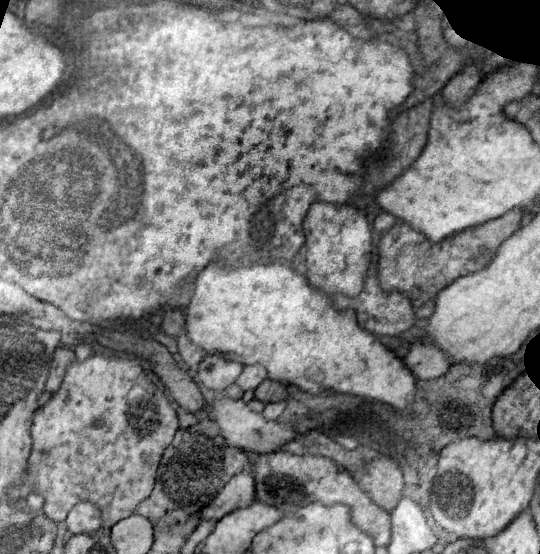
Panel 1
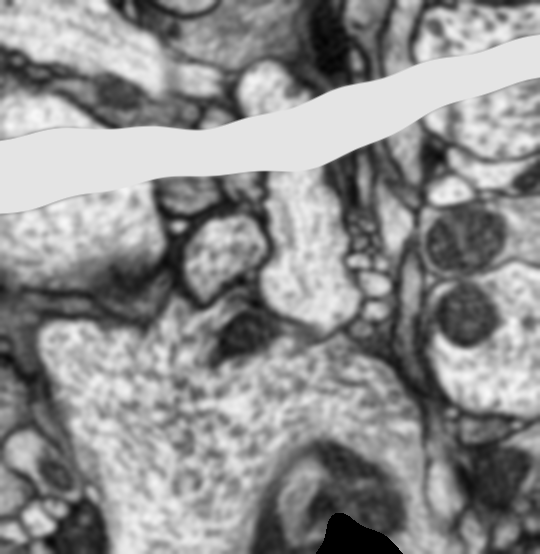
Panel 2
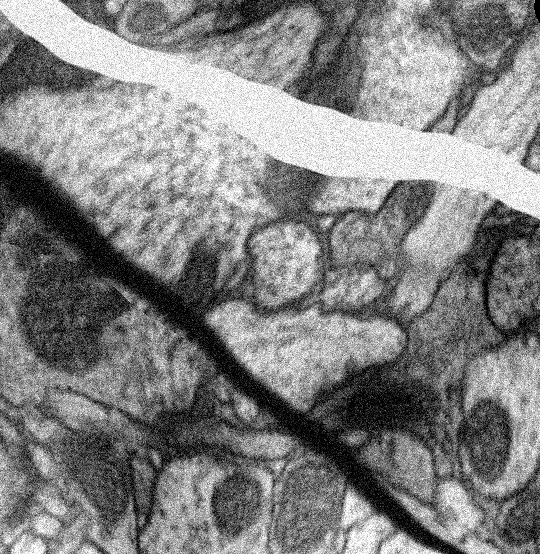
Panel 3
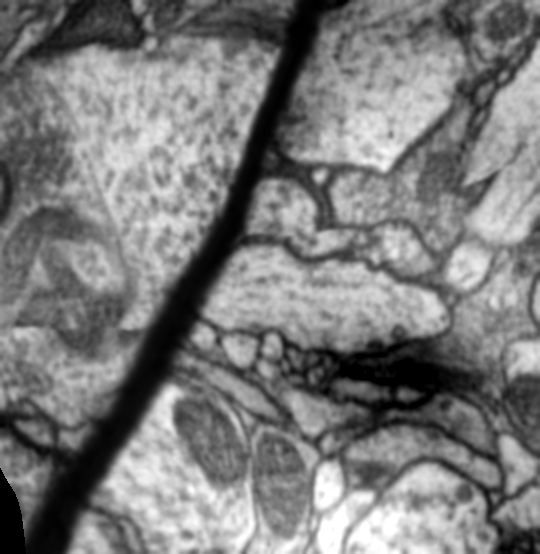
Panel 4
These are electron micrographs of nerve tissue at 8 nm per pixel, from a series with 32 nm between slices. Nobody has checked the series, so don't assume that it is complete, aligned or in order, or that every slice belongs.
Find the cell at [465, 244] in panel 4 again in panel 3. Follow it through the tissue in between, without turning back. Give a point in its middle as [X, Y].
[414, 294]

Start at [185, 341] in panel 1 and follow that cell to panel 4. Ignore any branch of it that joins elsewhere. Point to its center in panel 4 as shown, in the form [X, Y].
[203, 336]

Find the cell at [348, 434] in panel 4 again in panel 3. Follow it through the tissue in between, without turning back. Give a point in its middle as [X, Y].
[407, 464]

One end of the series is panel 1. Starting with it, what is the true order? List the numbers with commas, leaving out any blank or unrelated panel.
1, 3, 2, 4

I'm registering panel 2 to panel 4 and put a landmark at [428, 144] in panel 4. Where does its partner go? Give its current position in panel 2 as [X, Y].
[89, 107]

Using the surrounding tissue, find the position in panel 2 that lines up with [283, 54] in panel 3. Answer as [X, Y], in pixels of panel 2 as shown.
[74, 339]

